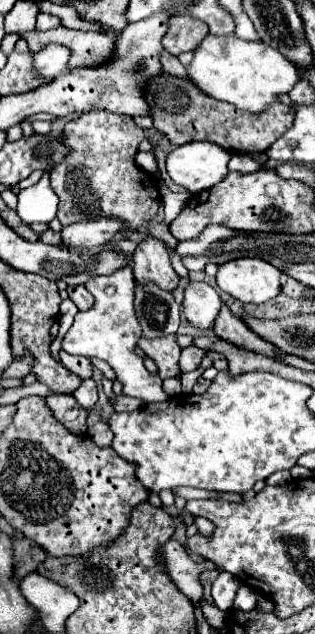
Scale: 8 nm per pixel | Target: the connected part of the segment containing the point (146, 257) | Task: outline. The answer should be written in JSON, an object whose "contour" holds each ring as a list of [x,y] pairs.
{"contour":[[[157,239],[139,243],[133,253],[133,275],[139,285],[153,283],[165,291],[173,291],[179,285],[179,275],[173,271],[167,245]]]}

